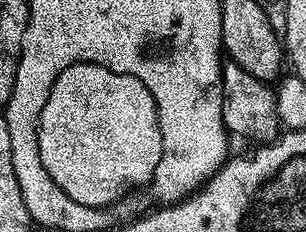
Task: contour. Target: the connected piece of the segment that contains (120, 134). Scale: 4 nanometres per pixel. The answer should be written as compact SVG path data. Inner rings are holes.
M73 64L57 76L57 80L49 92L48 100L42 107L41 116L38 119L37 149L40 150L41 164L49 176L74 202L99 210L108 208L108 205L123 196L124 190L129 186L149 185L153 181L156 166L160 164L160 158L163 157L163 134L159 126L155 99L152 98L151 91L144 86L144 82L140 82L134 75L108 70L107 67L99 64Z

